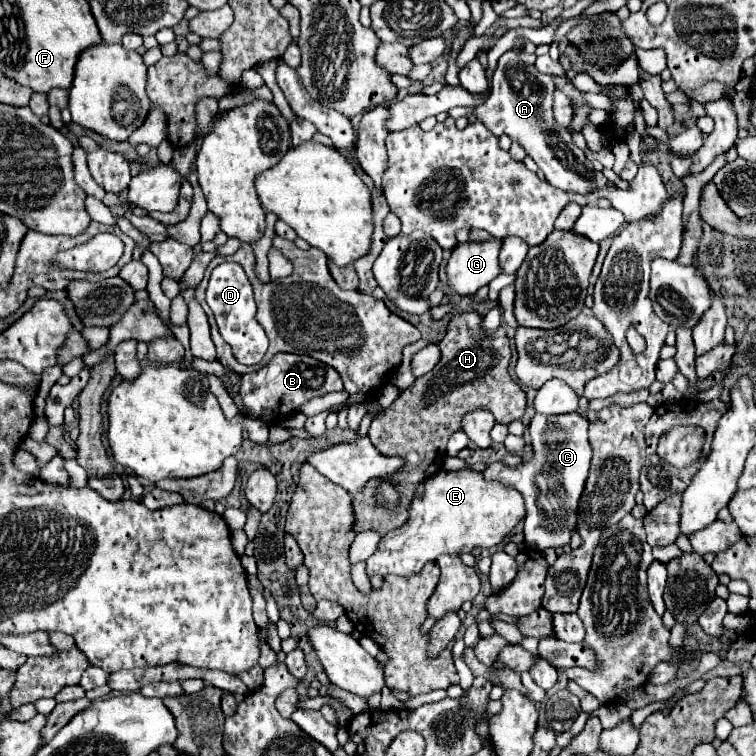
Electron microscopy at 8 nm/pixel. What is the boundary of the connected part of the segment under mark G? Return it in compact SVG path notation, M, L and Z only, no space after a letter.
M500 239L484 243L462 243L452 251L446 265L450 287L460 295L474 295L500 275Z

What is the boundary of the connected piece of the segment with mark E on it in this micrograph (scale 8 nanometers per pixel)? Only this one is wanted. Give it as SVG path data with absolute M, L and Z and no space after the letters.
M452 471L452 473L436 473L428 479L424 479L426 491L422 497L414 497L408 509L408 521L388 531L380 543L376 553L366 561L368 575L412 575L418 573L426 561L436 561L440 555L452 555L452 553L470 553L474 547L490 549L498 543L502 543L510 531L518 525L520 519L526 517L524 497L498 481L486 481L484 475L474 471Z

